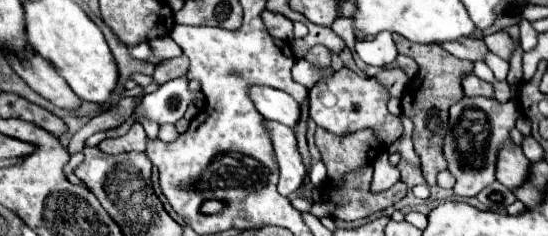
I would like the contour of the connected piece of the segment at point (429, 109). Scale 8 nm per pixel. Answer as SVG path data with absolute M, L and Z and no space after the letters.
M395 34L395 42L397 42L399 54L405 54L419 64L417 76L409 80L407 90L401 96L401 110L415 124L413 144L415 144L415 152L421 158L423 178L429 186L435 186L437 174L441 170L447 170L447 162L445 162L445 156L441 152L441 146L443 146L443 138L447 132L449 106L459 102L465 96L461 80L467 74L473 74L473 62L471 60L459 60L453 54L447 54L447 50L443 50L439 44L419 46L419 44L407 42L407 38L403 38L401 34Z

